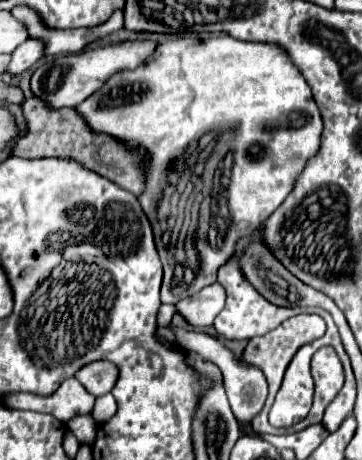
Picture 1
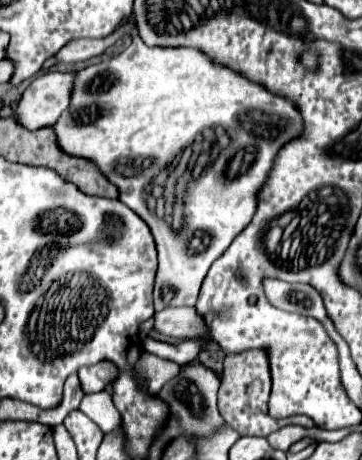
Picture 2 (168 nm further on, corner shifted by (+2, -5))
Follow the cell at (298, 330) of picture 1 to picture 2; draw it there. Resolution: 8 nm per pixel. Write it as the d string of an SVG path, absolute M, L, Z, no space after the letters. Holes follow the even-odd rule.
M243 351L239 355L225 357L225 369L219 389L219 413L221 417L237 429L239 435L263 435L267 437L271 431L281 429L283 425L307 425L306 428L315 426L314 421L304 415L293 416L286 419L275 420L269 416L268 402L271 391L271 375L267 357L261 351Z

